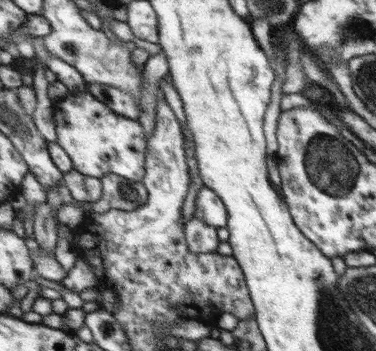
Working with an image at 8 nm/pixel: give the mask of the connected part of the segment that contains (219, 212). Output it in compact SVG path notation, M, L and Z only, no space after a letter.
M199 189L194 216L213 228L223 228L229 222L229 212L221 197L214 189Z

